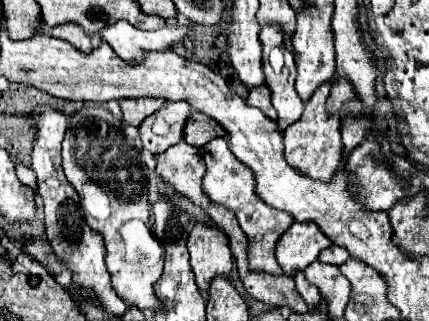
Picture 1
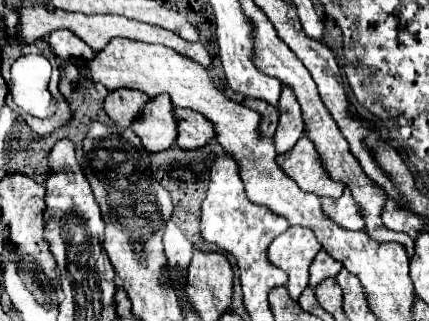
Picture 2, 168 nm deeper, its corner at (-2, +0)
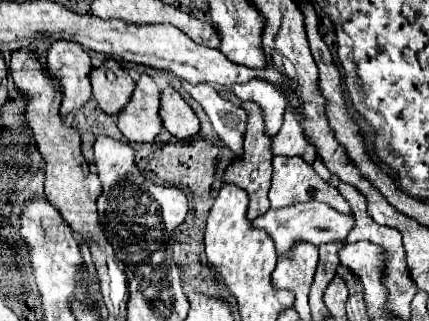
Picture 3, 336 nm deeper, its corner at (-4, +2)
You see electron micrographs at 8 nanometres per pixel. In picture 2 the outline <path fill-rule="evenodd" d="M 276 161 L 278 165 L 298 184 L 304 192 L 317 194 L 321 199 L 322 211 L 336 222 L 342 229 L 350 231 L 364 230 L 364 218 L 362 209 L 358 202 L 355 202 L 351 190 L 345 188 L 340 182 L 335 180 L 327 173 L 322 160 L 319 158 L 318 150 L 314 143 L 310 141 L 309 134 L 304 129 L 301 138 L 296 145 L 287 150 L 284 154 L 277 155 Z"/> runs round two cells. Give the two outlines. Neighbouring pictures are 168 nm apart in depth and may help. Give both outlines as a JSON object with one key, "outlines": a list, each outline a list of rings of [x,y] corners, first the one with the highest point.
{"outlines":[[[[305,129],[296,145],[284,154],[277,155],[276,161],[304,192],[317,194],[320,199],[342,196],[345,186],[335,182],[327,173]]],[[[345,188],[339,198],[323,197],[321,199],[322,211],[336,222],[342,229],[350,231],[364,230],[362,209],[355,202],[351,190]]]]}

